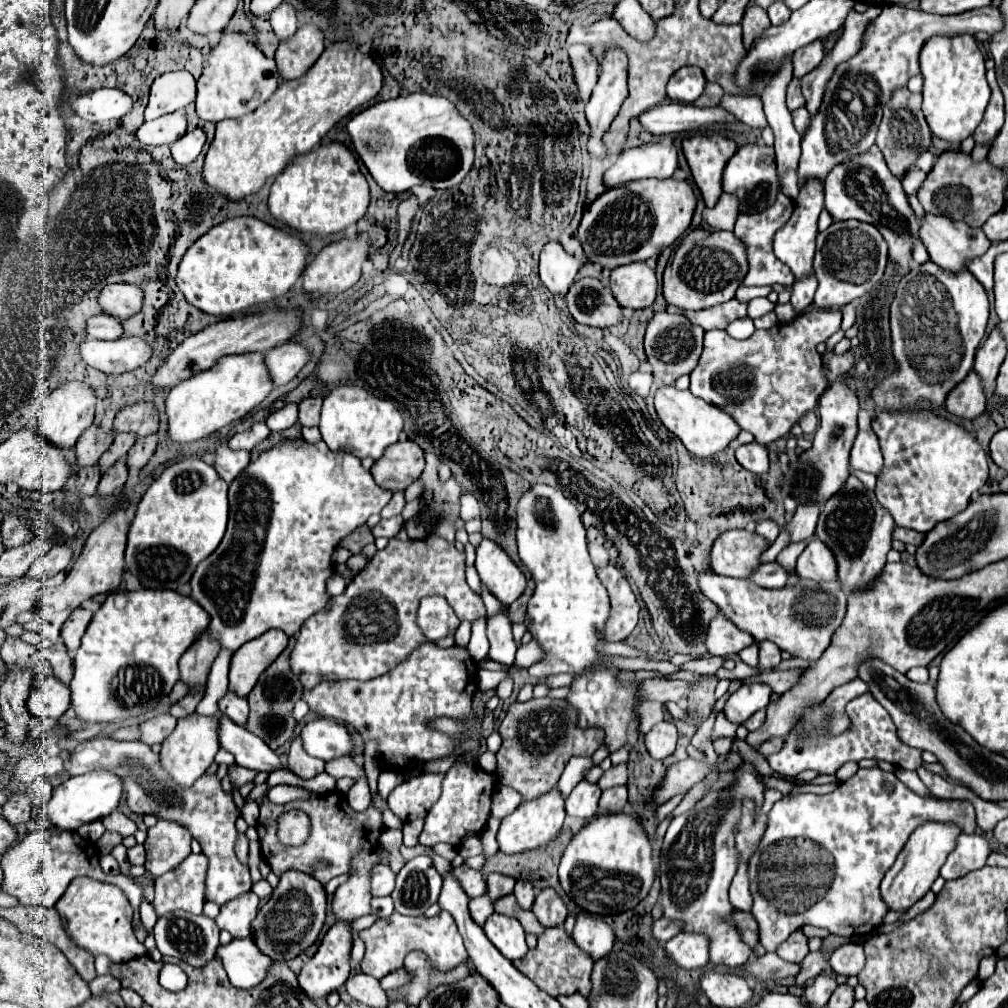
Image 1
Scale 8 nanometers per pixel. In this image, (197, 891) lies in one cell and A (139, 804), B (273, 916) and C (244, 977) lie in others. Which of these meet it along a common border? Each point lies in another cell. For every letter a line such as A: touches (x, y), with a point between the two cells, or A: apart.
A: touches (206, 875)
B: apart
C: apart

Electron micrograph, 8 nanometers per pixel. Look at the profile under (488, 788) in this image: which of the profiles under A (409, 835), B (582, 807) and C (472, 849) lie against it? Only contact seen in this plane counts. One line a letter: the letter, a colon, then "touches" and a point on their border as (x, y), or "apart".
A: touches (421, 831)
B: apart
C: touches (468, 837)

